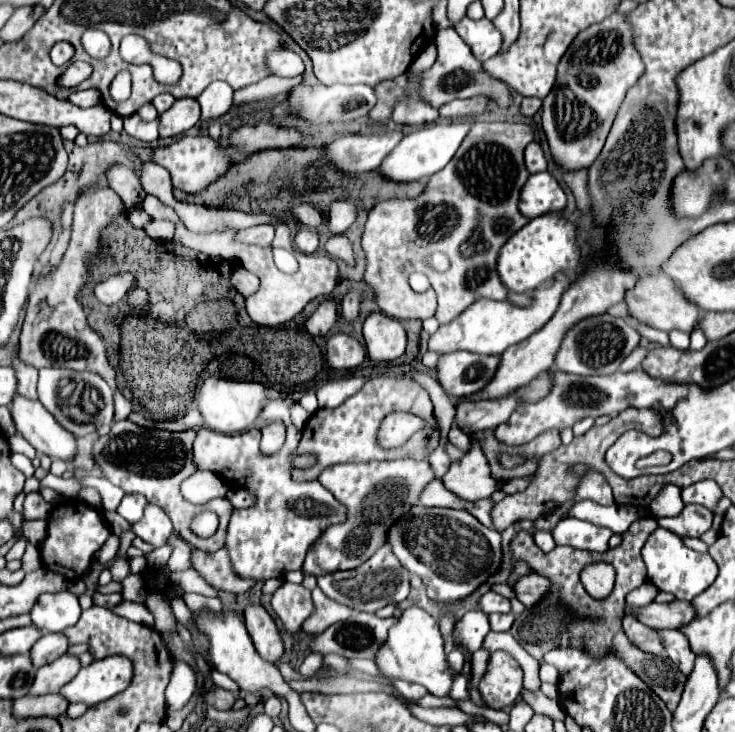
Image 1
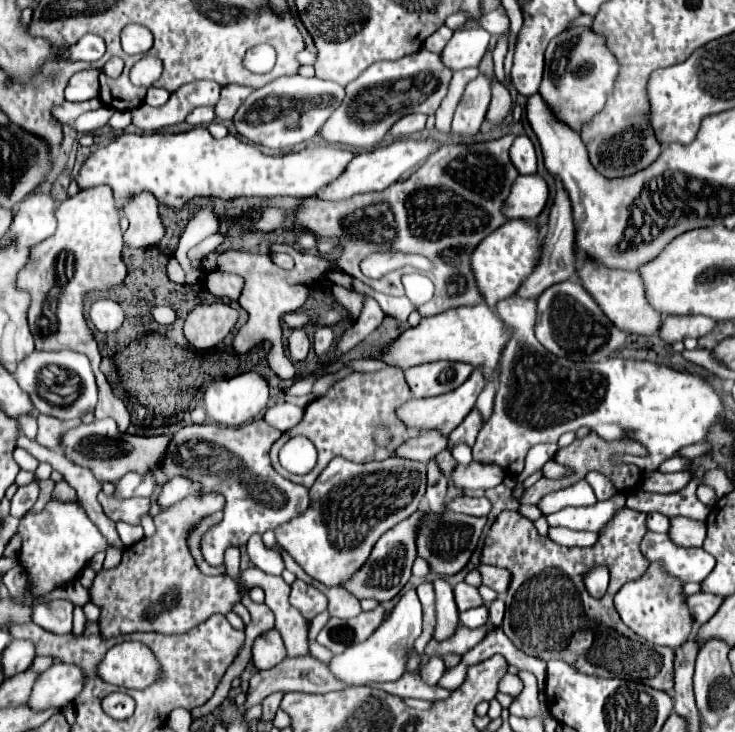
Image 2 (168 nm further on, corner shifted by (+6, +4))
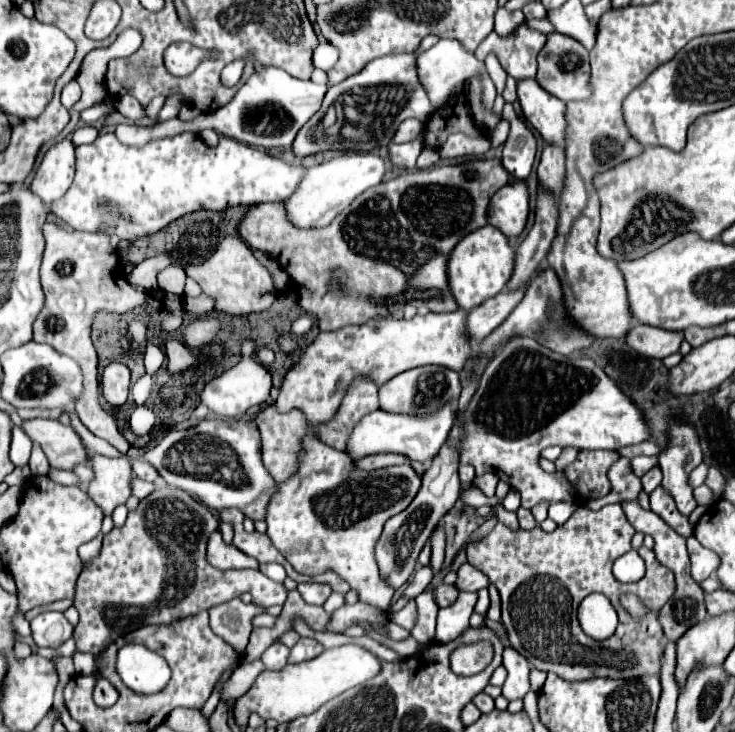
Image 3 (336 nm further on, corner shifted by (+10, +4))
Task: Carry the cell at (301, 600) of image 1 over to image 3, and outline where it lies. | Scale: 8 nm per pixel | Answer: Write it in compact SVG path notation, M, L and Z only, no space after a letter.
M315 582L299 584L297 590L301 592L301 596L303 596L303 600L307 604L317 604L317 606L323 606L325 600L329 598L329 594L333 592L329 584L315 584Z

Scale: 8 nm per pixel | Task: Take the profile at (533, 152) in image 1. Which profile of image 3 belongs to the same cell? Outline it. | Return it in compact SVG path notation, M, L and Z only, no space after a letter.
M505 104L503 118L509 120L509 136L503 146L503 166L511 176L525 180L529 176L533 160L535 160L535 142L537 140L531 134L531 130L517 118L511 104Z

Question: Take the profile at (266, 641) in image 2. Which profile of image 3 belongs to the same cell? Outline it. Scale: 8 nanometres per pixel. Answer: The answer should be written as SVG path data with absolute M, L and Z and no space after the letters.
M283 644L269 646L261 656L267 670L281 670L287 664L287 658L289 658L289 648Z

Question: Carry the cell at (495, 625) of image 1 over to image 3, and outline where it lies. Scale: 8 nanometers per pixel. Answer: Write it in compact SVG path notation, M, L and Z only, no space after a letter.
M493 584L488 586L488 592L490 596L490 607L487 611L487 618L498 622L501 620L501 600L499 592Z

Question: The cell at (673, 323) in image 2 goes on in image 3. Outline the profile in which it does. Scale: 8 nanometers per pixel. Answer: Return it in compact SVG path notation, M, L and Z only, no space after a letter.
M635 324L631 332L625 334L625 340L629 348L635 352L663 360L669 354L675 354L679 350L679 344L683 340L683 332L667 332L661 328L645 326L645 324Z

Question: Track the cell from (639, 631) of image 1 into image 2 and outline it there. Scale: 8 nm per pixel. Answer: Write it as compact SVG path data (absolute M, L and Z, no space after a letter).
M651 564L639 580L621 586L621 590L615 594L615 608L621 620L635 634L657 646L677 648L689 638L693 630L693 618L685 606L685 598L681 596L681 582L677 578L665 576L659 564Z

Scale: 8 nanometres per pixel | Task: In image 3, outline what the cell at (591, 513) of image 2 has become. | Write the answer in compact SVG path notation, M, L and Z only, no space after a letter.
M555 502L549 506L549 518L561 526L561 524L565 524L565 520L569 520L569 516L573 514L575 508L577 506L573 502Z

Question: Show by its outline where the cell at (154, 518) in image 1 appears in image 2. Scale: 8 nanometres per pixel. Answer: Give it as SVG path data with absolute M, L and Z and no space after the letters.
M99 492L97 499L111 520L127 522L131 526L141 526L141 518L151 510L151 498L117 500L115 496L105 496Z

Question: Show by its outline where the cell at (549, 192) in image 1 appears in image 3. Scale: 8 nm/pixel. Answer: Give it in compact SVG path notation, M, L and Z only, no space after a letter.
M525 182L507 184L491 198L489 224L493 228L499 228L507 238L519 236L523 232L527 216L529 216L529 192Z

